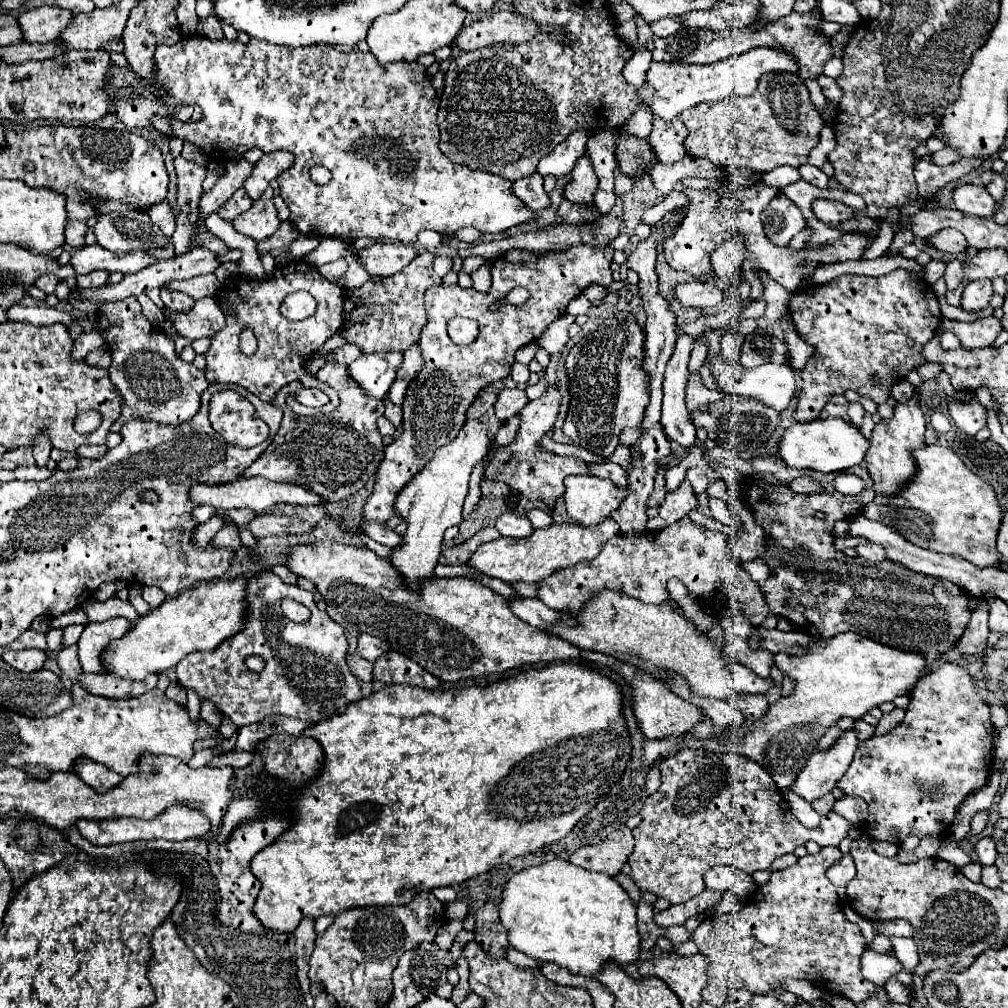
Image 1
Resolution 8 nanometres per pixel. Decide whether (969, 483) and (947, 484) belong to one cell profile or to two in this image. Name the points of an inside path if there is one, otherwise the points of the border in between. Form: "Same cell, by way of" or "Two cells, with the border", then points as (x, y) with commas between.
Same cell, by way of (957, 482)

